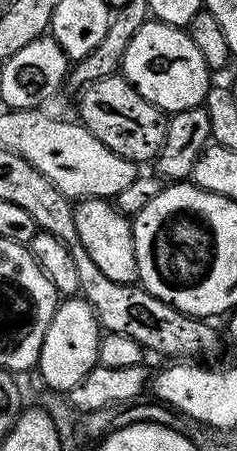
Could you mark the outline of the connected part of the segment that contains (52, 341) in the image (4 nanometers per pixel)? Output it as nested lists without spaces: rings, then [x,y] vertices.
[[[81,296],[63,299],[45,331],[38,359],[37,371],[45,382],[43,385],[50,390],[69,393],[97,365],[101,337],[102,328],[90,304]]]

